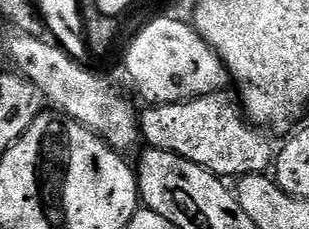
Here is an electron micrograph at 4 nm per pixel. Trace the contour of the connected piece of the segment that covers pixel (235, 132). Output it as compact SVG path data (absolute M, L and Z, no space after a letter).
M214 95L196 97L193 101L180 101L174 105L142 108L139 124L144 144L171 151L222 179L240 179L250 177L252 173L264 174L268 170L265 168L274 164L275 145L273 149L272 143L265 138L268 136L254 128L244 112L234 105L225 95Z

